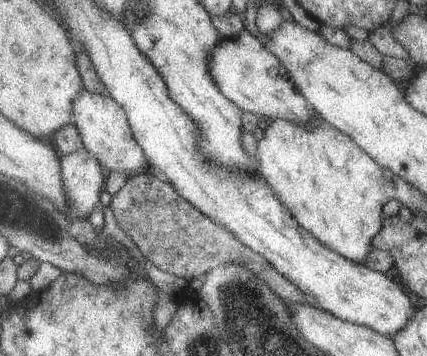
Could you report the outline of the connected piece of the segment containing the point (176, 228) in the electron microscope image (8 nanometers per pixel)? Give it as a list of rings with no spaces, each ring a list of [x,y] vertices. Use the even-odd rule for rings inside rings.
[[[150,168],[130,175],[126,187],[113,197],[110,206],[118,225],[133,239],[147,260],[162,271],[188,280],[193,286],[210,270],[230,262],[242,262],[262,280],[266,280],[284,303],[311,303],[309,296],[274,268],[262,254],[256,253],[229,229],[221,228],[216,221],[205,216],[185,200],[171,182],[162,182],[158,176],[154,176]]]

